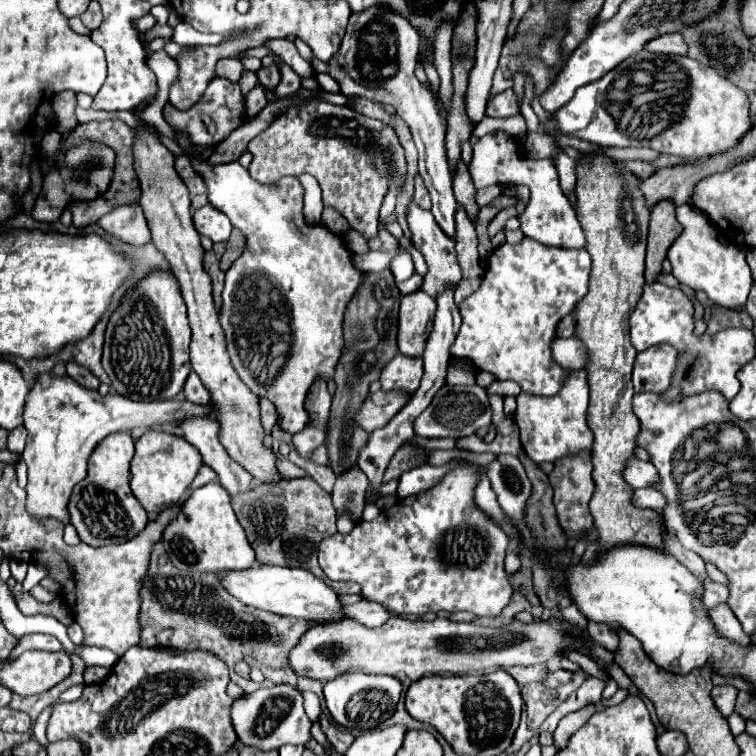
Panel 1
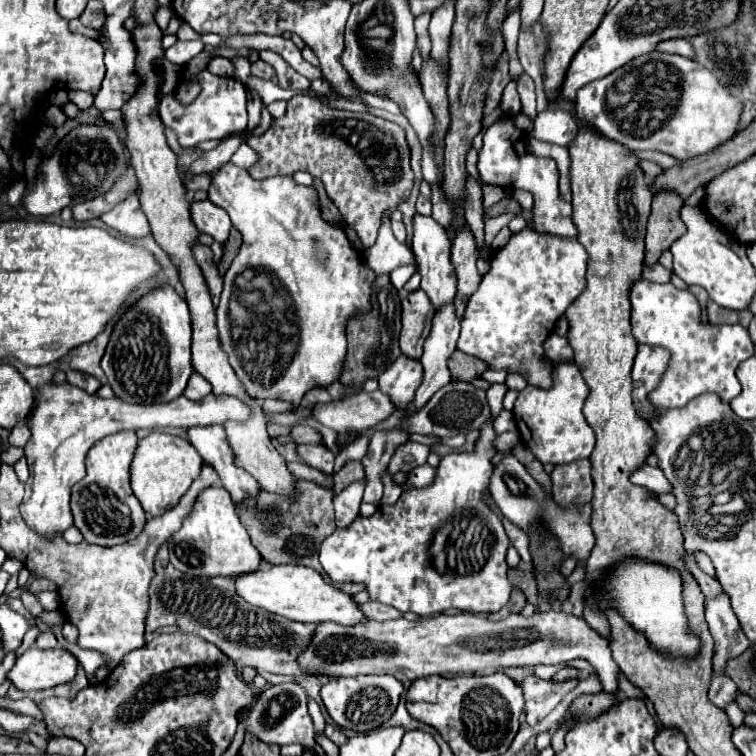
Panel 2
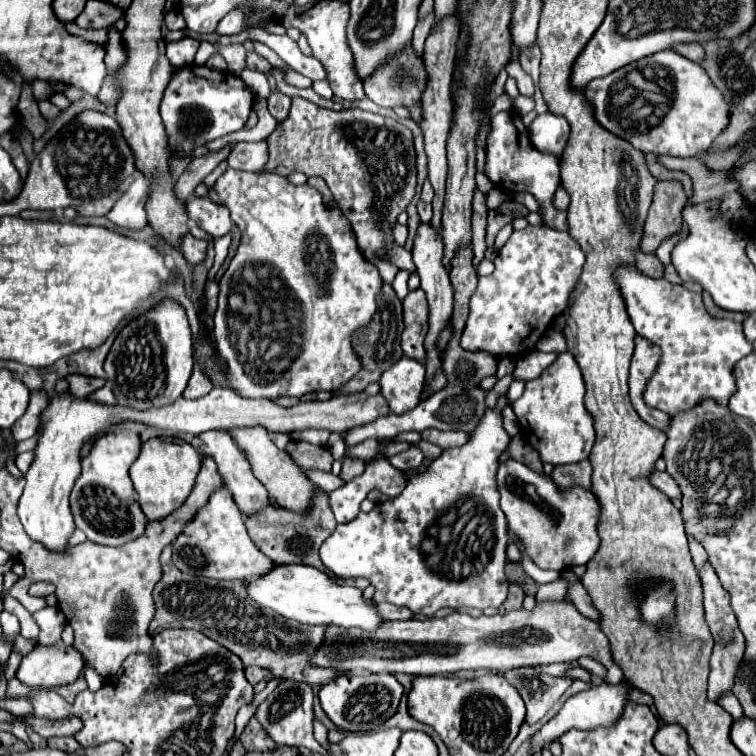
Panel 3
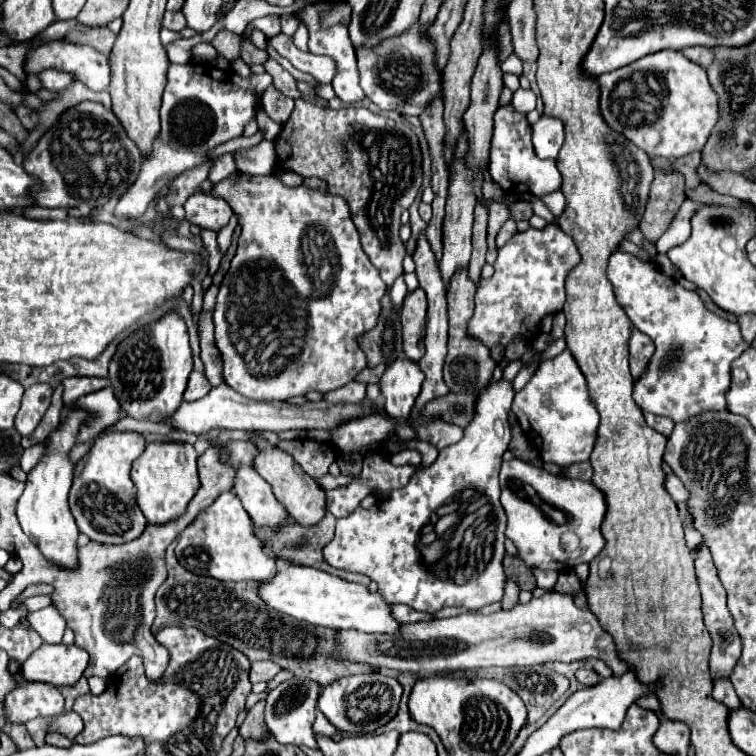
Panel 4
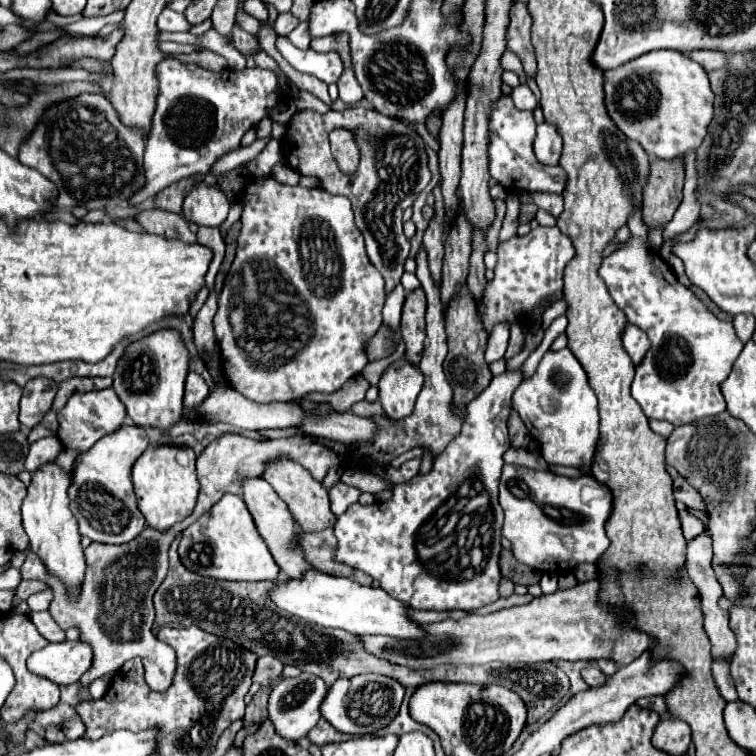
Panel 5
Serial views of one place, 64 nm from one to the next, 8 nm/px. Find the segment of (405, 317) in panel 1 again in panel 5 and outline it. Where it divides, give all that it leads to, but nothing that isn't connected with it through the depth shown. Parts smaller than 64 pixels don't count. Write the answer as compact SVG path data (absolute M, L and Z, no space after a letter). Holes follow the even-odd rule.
M418 288L406 296L404 308L402 308L402 338L406 344L406 360L412 364L418 364L422 358L422 342L426 338L424 334L424 312L426 312L426 296L424 290Z

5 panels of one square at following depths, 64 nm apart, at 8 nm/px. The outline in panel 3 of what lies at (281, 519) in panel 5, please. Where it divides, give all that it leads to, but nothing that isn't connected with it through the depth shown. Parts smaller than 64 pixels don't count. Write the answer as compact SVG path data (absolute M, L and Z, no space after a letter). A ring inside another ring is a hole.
M208 430L208 432L200 434L198 438L202 440L202 454L210 456L216 462L218 472L220 472L220 476L224 480L224 486L232 492L234 502L238 504L238 508L242 510L244 516L252 516L252 514L260 512L266 504L272 504L272 498L268 496L266 488L260 484L260 480L256 480L256 476L252 474L246 458L240 454L240 450L236 448L236 444L232 442L228 432L224 432L224 430Z

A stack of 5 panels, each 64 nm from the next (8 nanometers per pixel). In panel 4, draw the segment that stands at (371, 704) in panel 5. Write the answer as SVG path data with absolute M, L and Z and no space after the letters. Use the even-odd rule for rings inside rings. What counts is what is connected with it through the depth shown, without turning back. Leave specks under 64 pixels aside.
M380 672L356 674L348 678L338 678L336 682L328 684L320 692L318 708L340 732L368 734L368 732L376 732L380 726L384 726L396 716L400 696L402 696L402 686L398 684L396 678L384 676Z

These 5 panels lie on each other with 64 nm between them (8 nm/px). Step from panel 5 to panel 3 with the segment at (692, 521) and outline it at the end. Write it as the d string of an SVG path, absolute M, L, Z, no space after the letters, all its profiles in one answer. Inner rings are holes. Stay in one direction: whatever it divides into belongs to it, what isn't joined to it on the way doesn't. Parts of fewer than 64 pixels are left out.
M689 539L688 544L692 560L697 570L700 570L708 560L708 555L702 545L699 542L696 542L696 540Z

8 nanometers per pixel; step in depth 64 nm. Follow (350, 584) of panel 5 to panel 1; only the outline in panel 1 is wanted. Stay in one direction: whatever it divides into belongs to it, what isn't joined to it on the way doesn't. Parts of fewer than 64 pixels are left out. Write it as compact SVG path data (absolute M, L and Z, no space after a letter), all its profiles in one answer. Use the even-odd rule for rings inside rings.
M254 564L248 570L230 570L220 574L220 584L232 594L236 600L246 606L266 610L280 616L292 616L302 620L342 620L342 606L338 602L336 592L318 580L312 572L302 568L286 568L286 566L260 566Z

